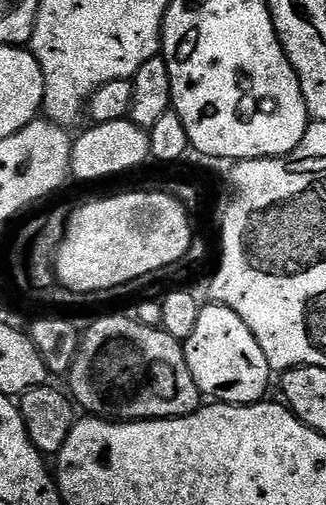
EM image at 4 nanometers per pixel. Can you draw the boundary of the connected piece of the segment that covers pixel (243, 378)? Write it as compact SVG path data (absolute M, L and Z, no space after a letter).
M207 302L196 320L192 337L184 341L188 369L203 396L220 403L261 403L267 398L272 372L264 349L252 337L252 329L222 303Z

